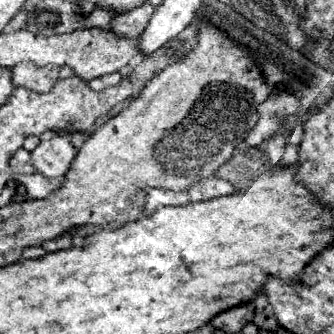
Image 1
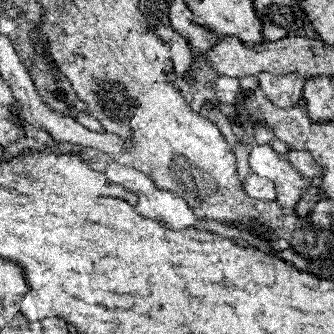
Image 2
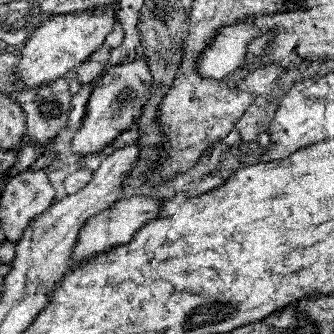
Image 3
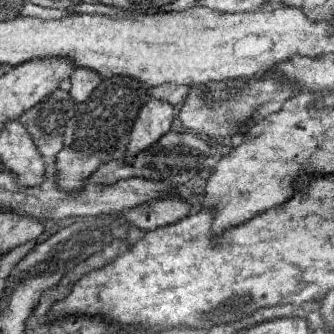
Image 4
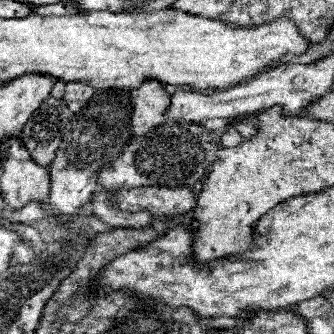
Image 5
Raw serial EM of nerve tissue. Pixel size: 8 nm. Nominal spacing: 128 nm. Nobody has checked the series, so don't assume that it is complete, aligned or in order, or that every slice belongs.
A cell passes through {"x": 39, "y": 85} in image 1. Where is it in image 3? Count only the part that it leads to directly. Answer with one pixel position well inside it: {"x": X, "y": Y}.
{"x": 47, "y": 109}

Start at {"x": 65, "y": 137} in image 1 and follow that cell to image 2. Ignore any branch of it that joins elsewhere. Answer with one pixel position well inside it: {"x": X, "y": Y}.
{"x": 289, "y": 184}

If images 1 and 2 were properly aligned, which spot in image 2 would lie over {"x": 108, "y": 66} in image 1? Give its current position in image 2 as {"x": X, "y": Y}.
{"x": 211, "y": 66}

